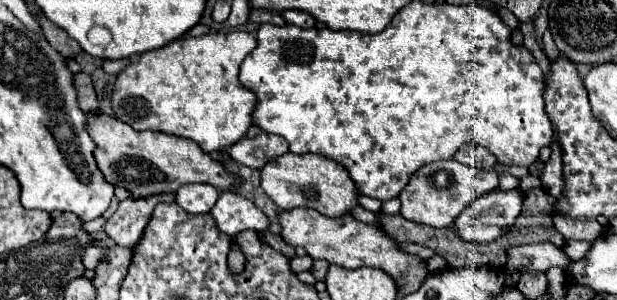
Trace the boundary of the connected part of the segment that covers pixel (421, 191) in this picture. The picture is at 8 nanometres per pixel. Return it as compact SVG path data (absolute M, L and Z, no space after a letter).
M438 160L438 162L430 162L426 166L422 166L406 184L406 188L400 192L400 200L402 200L402 208L400 214L406 220L412 222L422 222L434 228L446 228L452 226L456 216L462 214L462 210L478 196L494 190L498 186L498 176L500 174L512 174L516 178L522 178L528 174L528 168L524 166L504 166L500 162L496 162L494 170L484 172L484 170L476 170L470 168L466 164L460 164L456 160Z

